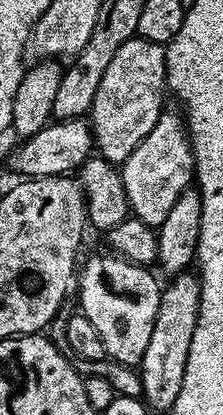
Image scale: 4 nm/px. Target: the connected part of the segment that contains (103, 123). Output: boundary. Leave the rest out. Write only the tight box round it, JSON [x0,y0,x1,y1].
[87,35,167,164]

